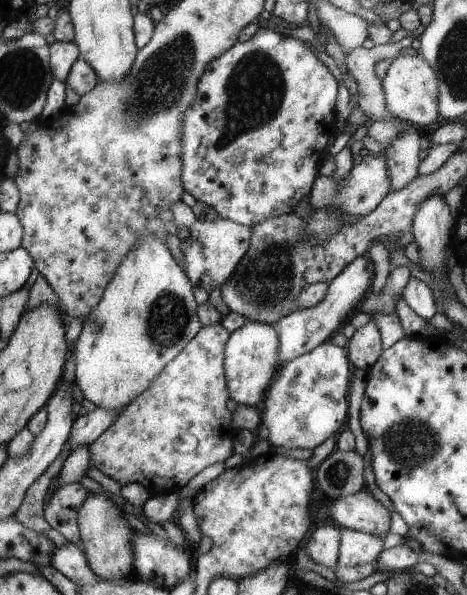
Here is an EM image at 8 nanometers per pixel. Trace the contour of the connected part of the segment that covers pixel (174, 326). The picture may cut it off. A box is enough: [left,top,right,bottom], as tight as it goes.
[73,234,202,412]

